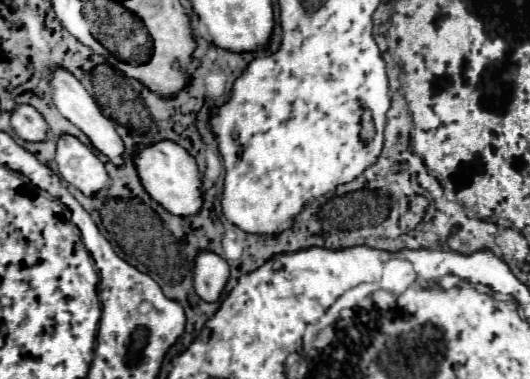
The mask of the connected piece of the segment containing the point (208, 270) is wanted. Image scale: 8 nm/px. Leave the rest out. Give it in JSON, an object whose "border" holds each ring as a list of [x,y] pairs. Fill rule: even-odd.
{"border":[[[204,251],[194,261],[194,289],[200,295],[200,299],[216,303],[222,297],[228,279],[230,279],[230,267],[216,253]]]}

